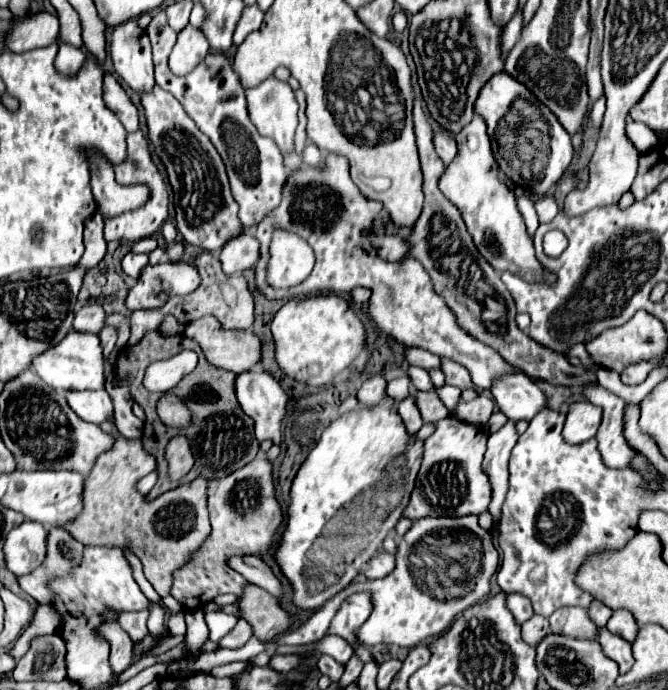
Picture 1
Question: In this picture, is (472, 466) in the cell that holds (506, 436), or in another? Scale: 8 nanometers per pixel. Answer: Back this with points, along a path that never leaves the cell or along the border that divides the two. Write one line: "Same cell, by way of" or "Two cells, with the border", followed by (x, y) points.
Two cells, with the border (487, 510), (488, 506), (491, 504), (493, 490), (491, 480), (489, 479), (487, 472), (483, 469), (483, 461), (487, 450), (487, 441), (490, 434)

